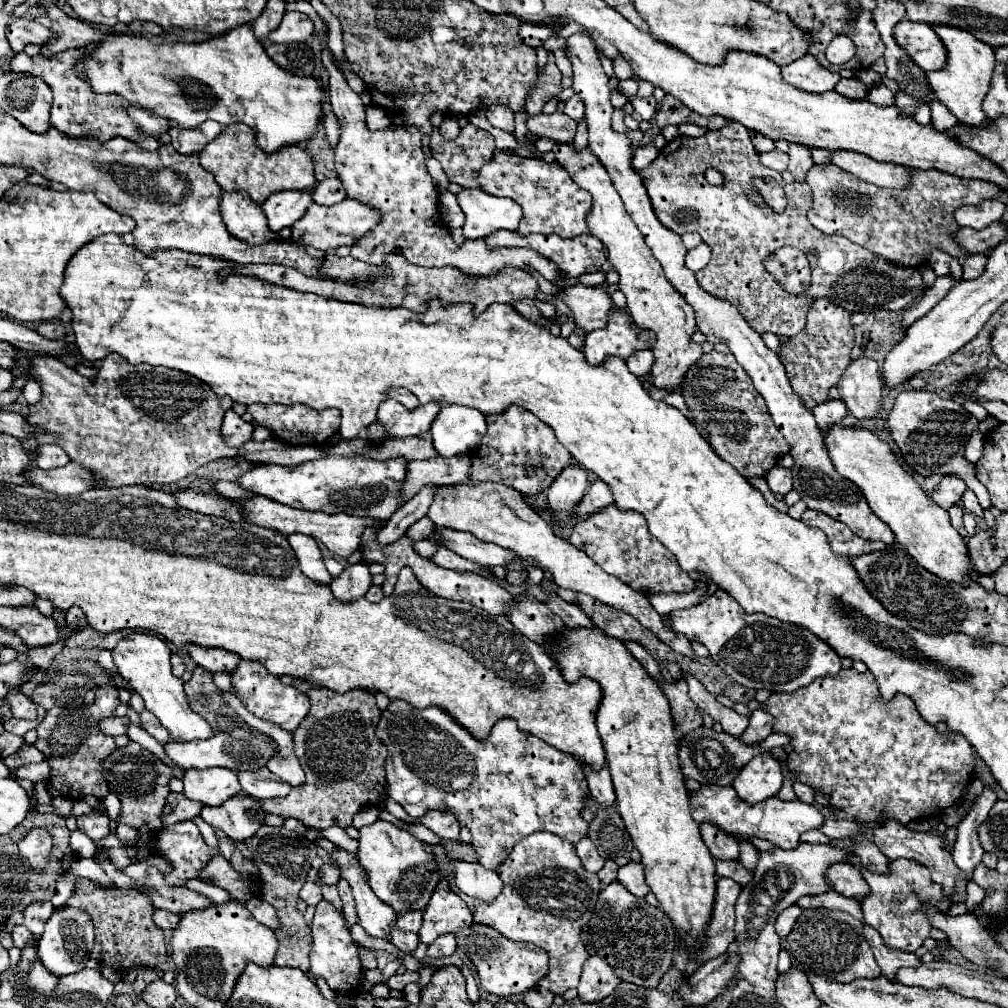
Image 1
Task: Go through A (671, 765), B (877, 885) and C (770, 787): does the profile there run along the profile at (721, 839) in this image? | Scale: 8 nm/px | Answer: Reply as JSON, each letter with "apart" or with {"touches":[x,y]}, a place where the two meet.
{"A":{"touches":[705,843]},"B":"apart","C":"apart"}

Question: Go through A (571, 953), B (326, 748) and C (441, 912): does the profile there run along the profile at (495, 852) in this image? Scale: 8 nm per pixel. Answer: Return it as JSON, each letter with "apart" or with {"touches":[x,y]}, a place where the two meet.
{"A":{"touches":[531,834]},"B":{"touches":[387,754]},"C":"apart"}

